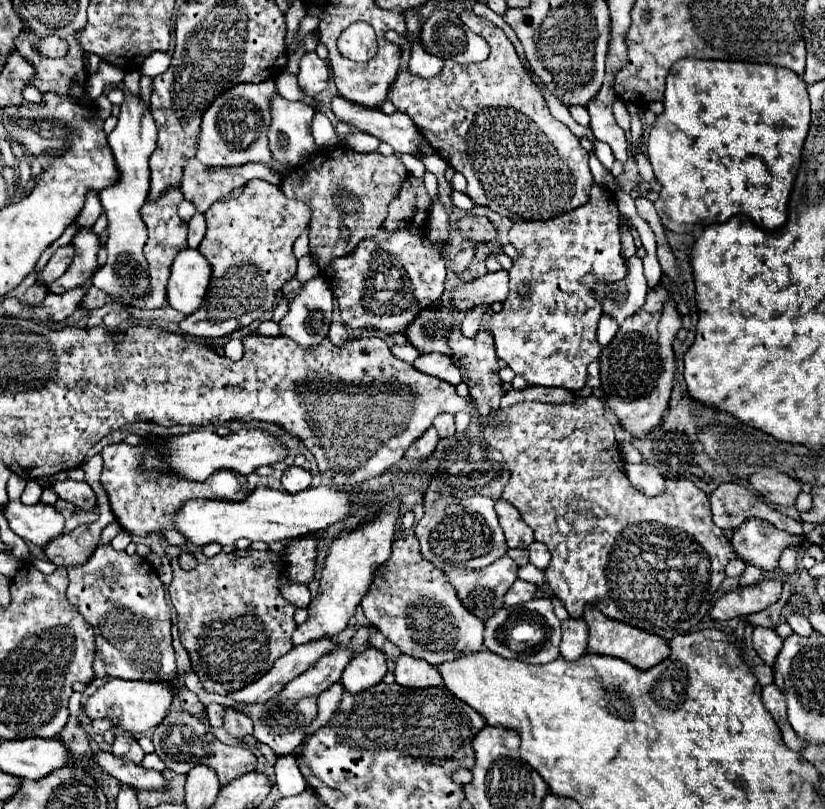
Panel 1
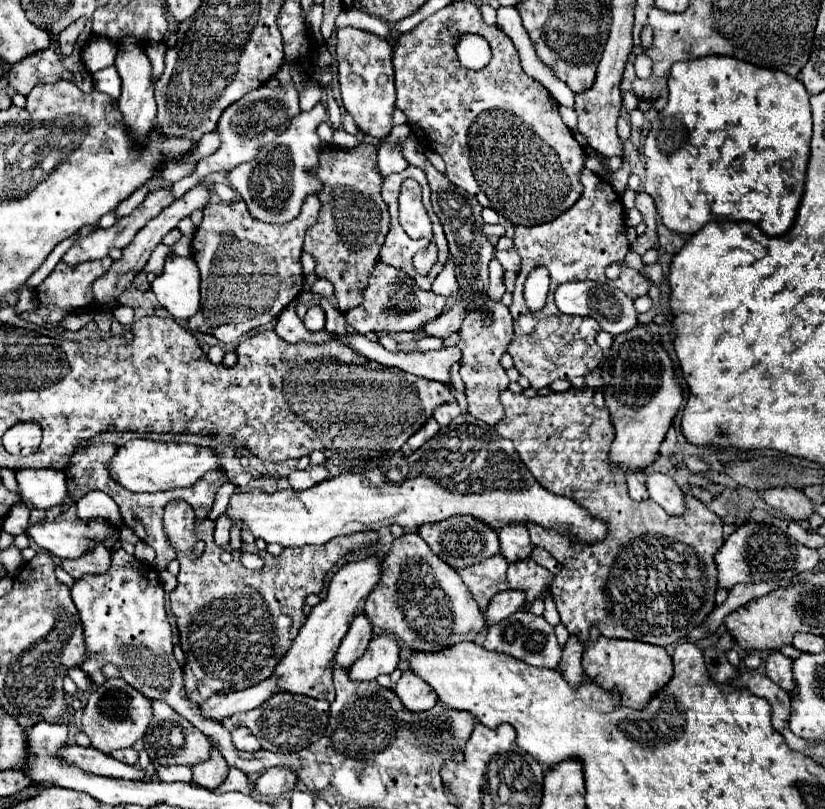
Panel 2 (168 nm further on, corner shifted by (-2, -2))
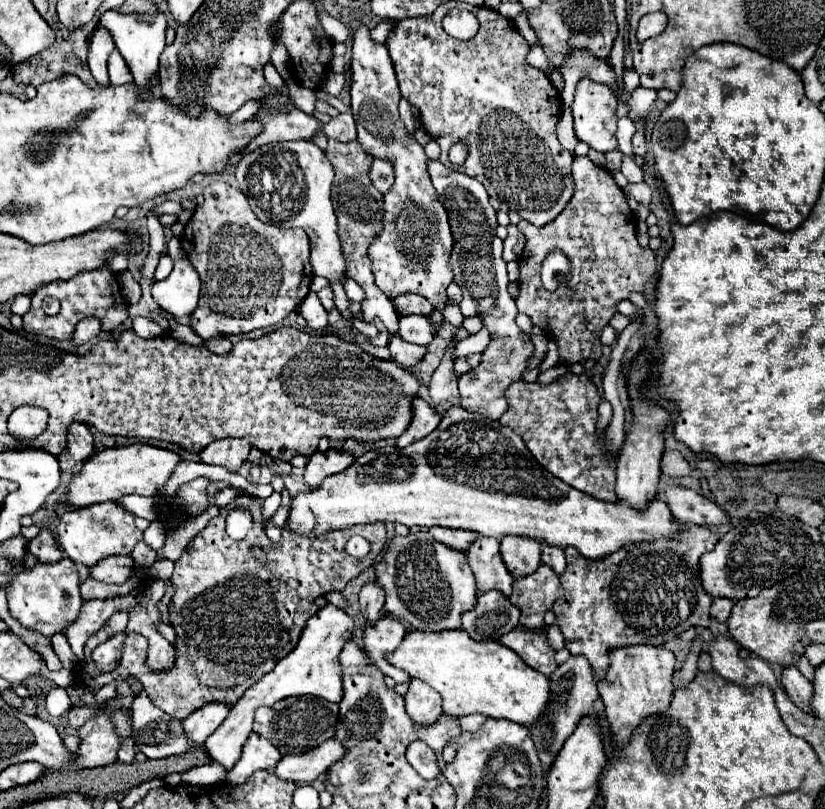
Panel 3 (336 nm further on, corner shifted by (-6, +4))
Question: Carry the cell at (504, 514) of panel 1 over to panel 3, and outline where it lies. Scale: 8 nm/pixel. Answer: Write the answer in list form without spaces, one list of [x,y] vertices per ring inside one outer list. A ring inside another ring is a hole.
[[[504,536],[500,542],[500,554],[516,578],[534,574],[540,566],[540,544],[530,538],[518,538],[518,536]]]

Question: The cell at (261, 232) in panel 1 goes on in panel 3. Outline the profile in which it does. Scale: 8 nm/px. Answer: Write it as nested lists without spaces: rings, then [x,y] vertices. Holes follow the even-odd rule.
[[[212,182],[204,188],[204,204],[196,206],[194,216],[184,228],[180,238],[182,250],[188,254],[190,264],[198,272],[202,280],[202,296],[198,308],[190,316],[190,328],[204,340],[214,336],[230,336],[244,334],[258,328],[268,328],[282,322],[292,310],[296,310],[308,294],[312,282],[310,268],[310,244],[304,230],[298,228],[274,228],[270,224],[260,222],[248,198],[234,186],[224,182]]]

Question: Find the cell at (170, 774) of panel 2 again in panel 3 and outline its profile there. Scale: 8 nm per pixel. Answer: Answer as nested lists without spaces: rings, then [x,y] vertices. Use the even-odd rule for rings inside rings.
[[[210,762],[204,766],[196,766],[192,770],[188,770],[186,774],[182,774],[182,782],[186,784],[198,784],[198,786],[214,786],[226,780],[228,770],[218,764],[218,762]]]

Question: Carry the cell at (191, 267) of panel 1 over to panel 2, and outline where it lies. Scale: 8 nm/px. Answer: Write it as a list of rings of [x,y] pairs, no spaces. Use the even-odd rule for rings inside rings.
[[[172,258],[164,274],[152,282],[152,290],[176,320],[188,320],[200,308],[200,272],[194,258]]]

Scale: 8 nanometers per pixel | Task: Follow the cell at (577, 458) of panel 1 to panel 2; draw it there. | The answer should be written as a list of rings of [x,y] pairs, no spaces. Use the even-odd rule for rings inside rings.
[[[592,388],[536,398],[504,390],[500,402],[506,416],[496,432],[512,440],[538,484],[572,498],[608,526],[604,540],[586,544],[550,528],[526,524],[532,545],[546,548],[562,564],[550,592],[568,632],[586,642],[590,626],[596,624],[608,638],[640,640],[664,648],[686,638],[716,606],[714,554],[724,544],[722,520],[690,494],[684,494],[686,512],[682,516],[670,516],[652,500],[636,502],[628,496],[624,470],[610,464],[608,458],[614,440],[610,414],[594,406]]]

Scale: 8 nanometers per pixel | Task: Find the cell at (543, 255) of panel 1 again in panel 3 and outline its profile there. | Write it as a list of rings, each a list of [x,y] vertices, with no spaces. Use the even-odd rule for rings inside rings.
[[[582,156],[572,162],[572,180],[574,196],[556,220],[542,228],[526,220],[518,222],[520,232],[526,236],[526,246],[518,260],[520,296],[516,306],[534,326],[550,330],[550,336],[558,344],[562,364],[576,364],[582,358],[600,358],[600,332],[616,312],[614,306],[628,298],[630,292],[644,292],[646,284],[656,278],[654,252],[638,244],[634,212],[612,174],[596,166],[588,156]],[[554,248],[560,248],[568,256],[572,274],[558,290],[548,292],[540,280],[540,266]]]

